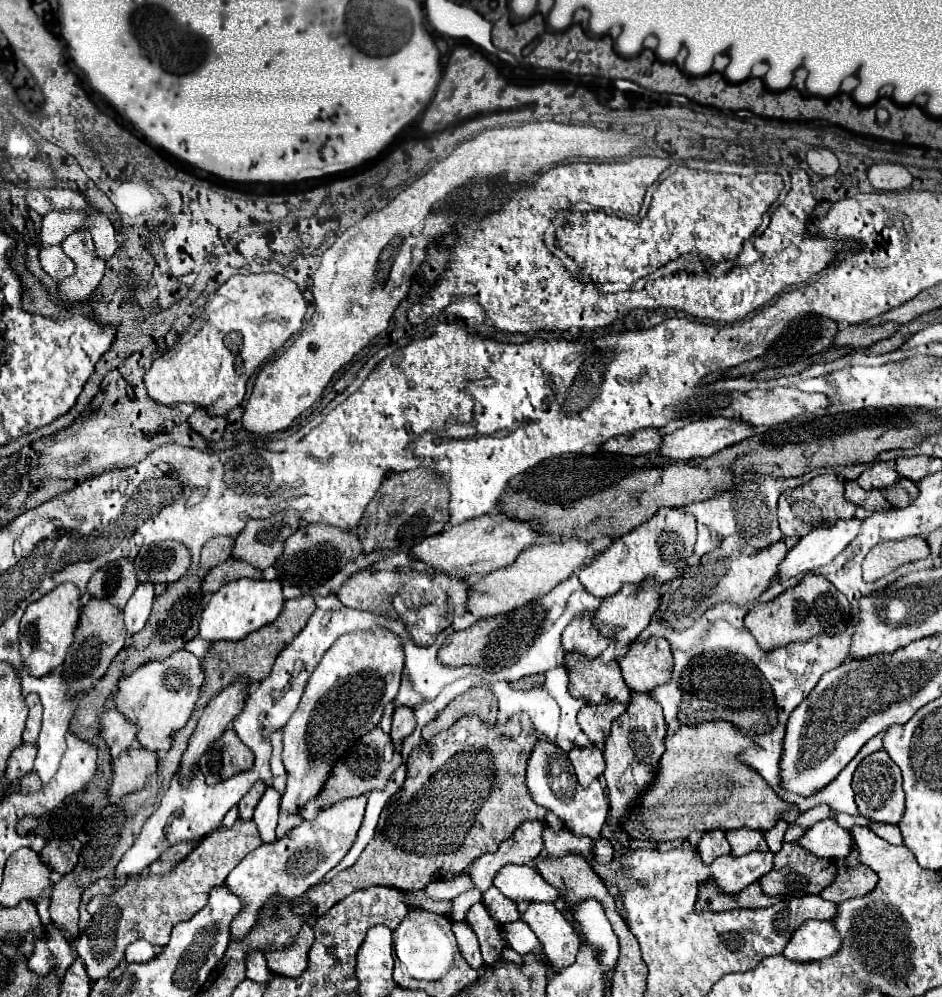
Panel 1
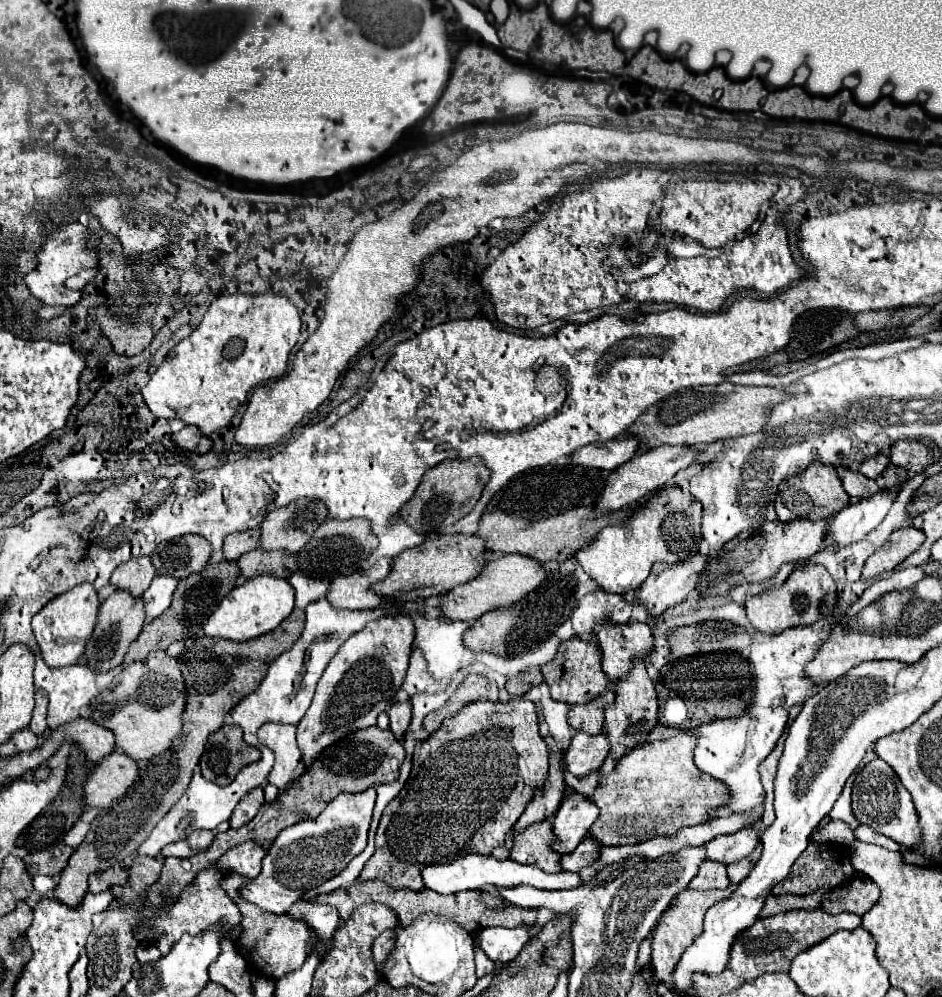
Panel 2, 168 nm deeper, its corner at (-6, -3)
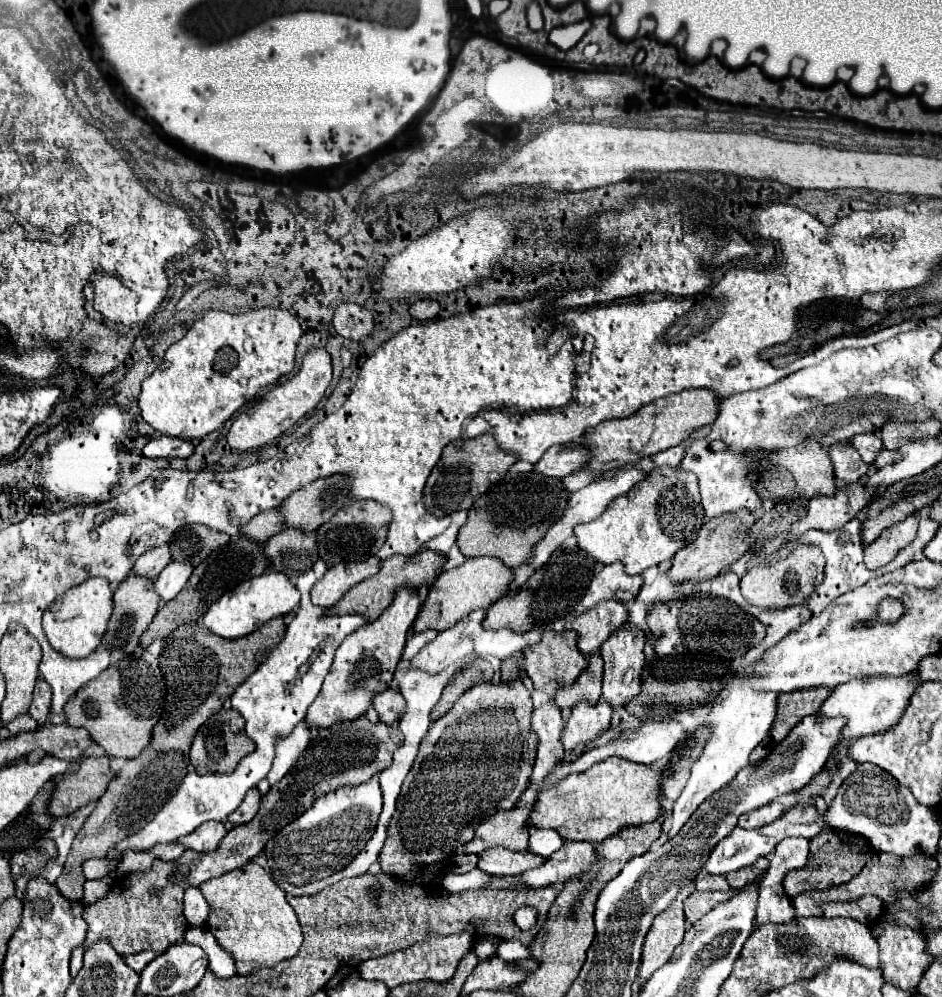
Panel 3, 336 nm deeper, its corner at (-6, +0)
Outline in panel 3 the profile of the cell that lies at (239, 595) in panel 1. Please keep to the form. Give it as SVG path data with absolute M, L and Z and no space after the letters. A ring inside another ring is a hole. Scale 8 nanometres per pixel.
M268 572L258 578L250 578L250 582L242 582L242 586L236 586L234 590L226 592L222 598L218 598L218 602L214 602L208 608L202 620L210 632L234 640L252 634L272 618L290 614L298 606L298 602L300 602L300 592L290 582L290 578L284 576L282 572Z

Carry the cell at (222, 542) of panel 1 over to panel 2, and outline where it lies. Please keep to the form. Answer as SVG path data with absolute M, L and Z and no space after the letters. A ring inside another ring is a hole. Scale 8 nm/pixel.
M252 529L252 537L250 533L242 531L242 533L230 533L224 541L222 553L226 561L236 561L240 555L258 549L258 537L260 537L260 529Z

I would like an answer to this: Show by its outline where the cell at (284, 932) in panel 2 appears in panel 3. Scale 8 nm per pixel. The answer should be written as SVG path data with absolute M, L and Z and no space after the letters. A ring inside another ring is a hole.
M246 862L244 866L234 868L232 872L226 872L218 878L206 880L198 888L206 896L206 902L210 902L210 918L206 922L206 928L218 938L218 944L226 952L230 952L230 956L234 958L238 976L246 976L252 970L264 968L264 966L272 968L278 962L288 960L294 954L298 954L298 950L302 946L302 930L300 930L298 918L296 918L292 906L286 902L286 892L278 884L274 884L270 872L266 872L256 862Z

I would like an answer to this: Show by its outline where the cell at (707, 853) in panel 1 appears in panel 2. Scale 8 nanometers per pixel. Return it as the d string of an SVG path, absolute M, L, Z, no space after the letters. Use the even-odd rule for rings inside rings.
M702 861L696 877L690 881L692 889L724 889L728 887L728 873L726 873L726 865L718 865L718 861Z

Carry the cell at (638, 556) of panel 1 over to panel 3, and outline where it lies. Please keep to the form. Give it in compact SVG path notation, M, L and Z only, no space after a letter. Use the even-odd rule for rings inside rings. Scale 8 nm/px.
M654 468L646 482L638 482L630 494L616 498L594 522L578 524L574 534L578 546L598 562L622 560L626 574L642 574L650 566L668 560L686 544L694 542L704 520L698 480L692 472L678 468Z

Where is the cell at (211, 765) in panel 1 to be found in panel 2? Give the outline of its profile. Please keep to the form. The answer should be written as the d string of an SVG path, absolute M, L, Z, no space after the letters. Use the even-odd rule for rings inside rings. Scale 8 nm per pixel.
M224 725L210 735L204 755L200 757L200 767L208 781L228 785L244 765L258 761L258 757L260 751L244 743L240 727Z

